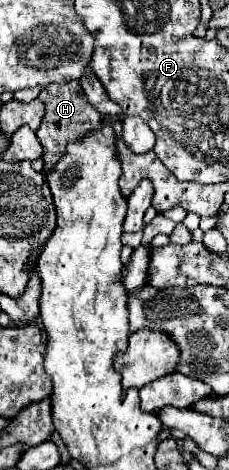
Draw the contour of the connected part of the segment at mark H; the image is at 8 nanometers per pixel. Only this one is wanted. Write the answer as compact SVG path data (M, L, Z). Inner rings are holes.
M77 80L49 84L41 90L39 98L45 104L45 116L37 130L37 138L45 148L45 152L43 152L43 160L45 160L43 172L45 172L45 170L51 170L51 166L61 158L61 154L65 150L65 142L73 140L73 138L81 138L83 134L87 134L89 130L95 130L99 126L101 114L93 106L89 106L89 100L85 98L85 92L81 90L81 84Z

